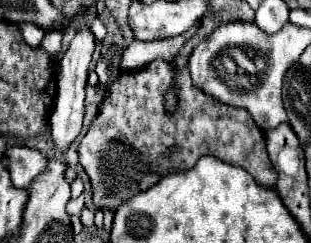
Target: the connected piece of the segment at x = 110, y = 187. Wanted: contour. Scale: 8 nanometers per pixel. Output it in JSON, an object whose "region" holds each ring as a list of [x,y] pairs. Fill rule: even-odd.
{"region":[[[153,60],[135,72],[121,72],[117,82],[107,88],[99,116],[79,146],[79,162],[93,186],[93,202],[97,208],[109,206],[111,210],[129,196],[151,188],[165,174],[193,168],[205,154],[217,154],[223,162],[247,170],[259,186],[275,188],[277,172],[267,156],[265,135],[251,116],[203,94],[203,90],[193,86],[191,78],[173,72],[165,60]],[[169,84],[177,88],[179,98],[179,108],[171,116],[163,112],[163,94]]]}

